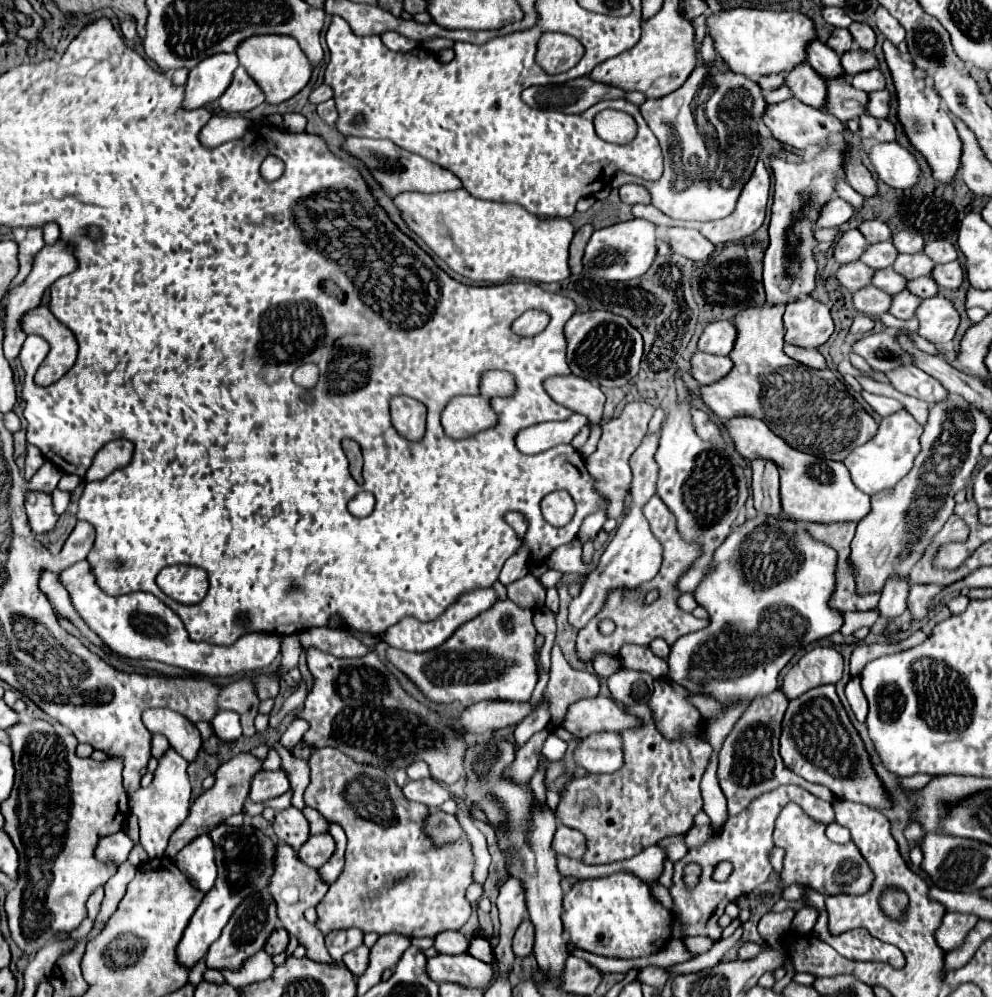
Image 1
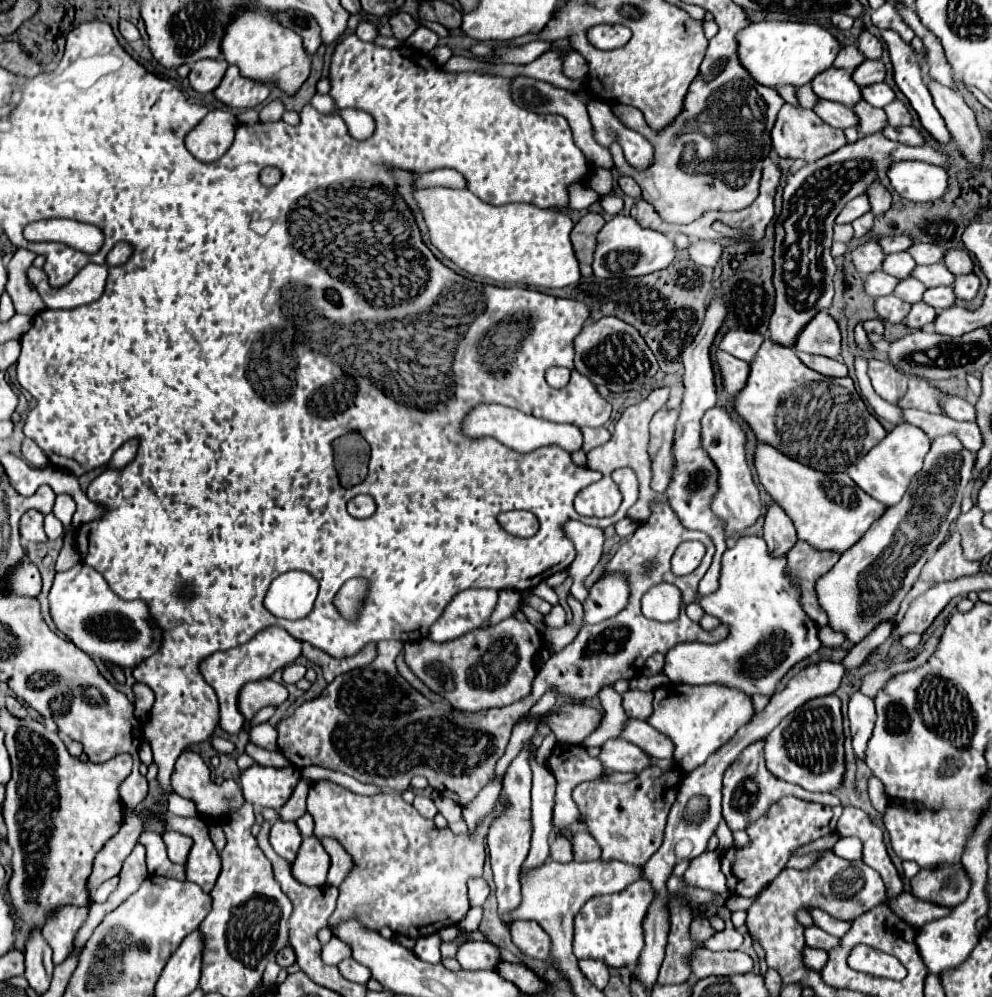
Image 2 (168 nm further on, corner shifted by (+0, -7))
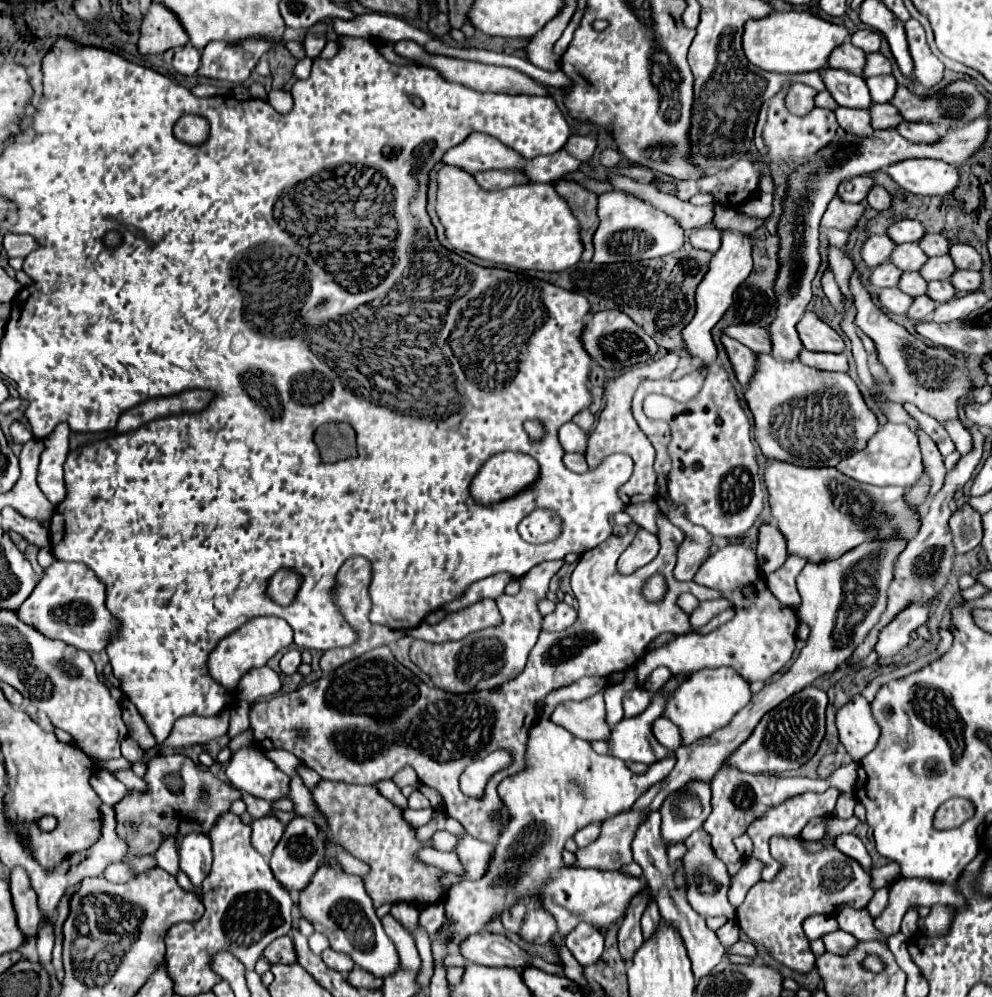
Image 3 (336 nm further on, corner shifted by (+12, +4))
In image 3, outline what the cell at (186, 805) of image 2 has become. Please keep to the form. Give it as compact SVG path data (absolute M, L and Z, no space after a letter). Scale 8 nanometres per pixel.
M127 737L123 743L121 743L121 753L123 757L132 763L132 770L135 775L143 777L145 773L145 765L143 765L143 756L145 751L137 745L137 741L133 741L131 737Z

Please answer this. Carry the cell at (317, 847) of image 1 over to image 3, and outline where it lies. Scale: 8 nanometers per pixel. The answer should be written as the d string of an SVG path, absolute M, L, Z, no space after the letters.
M295 815L285 825L285 833L283 833L281 841L277 843L277 847L273 849L271 871L289 893L299 893L301 889L305 889L305 885L311 881L313 873L319 869L319 863L323 857L325 857L325 839L321 839L321 831L317 829L317 825L311 819Z

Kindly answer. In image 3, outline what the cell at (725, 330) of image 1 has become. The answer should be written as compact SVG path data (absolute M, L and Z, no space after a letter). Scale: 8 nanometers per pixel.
M731 325L725 329L725 335L741 341L755 353L771 353L771 341L769 331L765 327L757 325Z

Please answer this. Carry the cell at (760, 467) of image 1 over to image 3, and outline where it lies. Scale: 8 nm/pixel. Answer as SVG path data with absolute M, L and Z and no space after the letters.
M763 525L759 531L759 545L757 545L757 559L759 569L763 575L769 575L785 563L787 557L787 543L785 537L779 533L777 527Z

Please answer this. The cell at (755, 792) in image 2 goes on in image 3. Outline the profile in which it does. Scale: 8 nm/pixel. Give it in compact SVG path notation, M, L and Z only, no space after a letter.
M723 765L717 775L711 779L711 815L707 817L707 821L703 823L703 829L711 835L713 839L713 849L717 853L717 857L727 865L729 873L735 875L741 865L745 863L743 855L735 849L733 839L743 835L747 831L747 827L763 817L763 813L769 807L775 807L783 801L787 801L789 797L807 793L807 791L825 791L827 787L831 787L829 779L809 779L809 777L775 777L775 775L753 775L753 773L743 773L739 769L731 769L727 765Z

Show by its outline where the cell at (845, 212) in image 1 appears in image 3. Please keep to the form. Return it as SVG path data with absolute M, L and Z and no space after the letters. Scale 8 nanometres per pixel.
M865 175L865 177L853 177L849 181L843 181L839 185L839 191L837 193L841 195L843 201L859 203L859 201L863 201L867 197L867 193L869 193L869 189L873 185L875 185L875 181L869 175Z

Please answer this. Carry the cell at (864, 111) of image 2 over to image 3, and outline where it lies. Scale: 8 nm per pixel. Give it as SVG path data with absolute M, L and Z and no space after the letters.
M873 103L869 113L873 129L897 129L897 125L903 123L903 117L897 113L897 109L891 103Z

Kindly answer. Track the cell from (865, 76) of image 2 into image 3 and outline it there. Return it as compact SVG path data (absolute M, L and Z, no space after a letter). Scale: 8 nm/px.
M871 53L867 55L867 65L865 65L865 79L873 77L873 75L889 75L891 73L891 61L881 55L881 53Z

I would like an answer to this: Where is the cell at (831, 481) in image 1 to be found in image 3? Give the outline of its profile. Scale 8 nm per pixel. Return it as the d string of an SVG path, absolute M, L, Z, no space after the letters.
M769 461L765 485L773 519L787 539L789 555L823 563L873 539L901 537L911 541L921 525L921 513L905 501L905 487L875 487L857 483L835 467L797 467Z

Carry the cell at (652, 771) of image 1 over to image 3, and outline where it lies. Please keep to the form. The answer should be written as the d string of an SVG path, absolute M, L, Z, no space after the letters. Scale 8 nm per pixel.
M655 811L649 813L647 821L637 829L637 835L633 841L633 857L643 869L643 877L647 881L651 893L655 895L655 903L659 905L661 915L681 931L681 939L683 939L689 959L693 963L695 981L699 981L701 977L709 975L715 965L721 963L721 959L725 957L725 947L721 945L719 937L711 929L707 929L705 917L701 917L697 911L693 911L693 907L687 903L685 895L681 891L677 891L677 885L673 885L673 869L669 867L671 863L667 859L667 843L661 837L661 815L659 813L655 813Z

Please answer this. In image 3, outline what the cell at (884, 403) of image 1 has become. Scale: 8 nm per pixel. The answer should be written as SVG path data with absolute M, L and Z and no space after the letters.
M947 421L947 423L945 423L945 429L947 429L947 433L951 435L951 439L955 441L957 451L959 451L961 455L973 451L973 437L971 437L971 433L967 431L967 427L965 427L961 421Z

